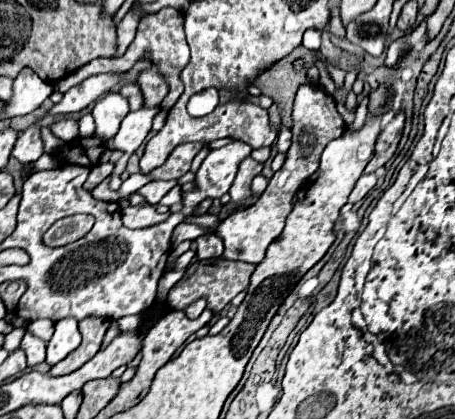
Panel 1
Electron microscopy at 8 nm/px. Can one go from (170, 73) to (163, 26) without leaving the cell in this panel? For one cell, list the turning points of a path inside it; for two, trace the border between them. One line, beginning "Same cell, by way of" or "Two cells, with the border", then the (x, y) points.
Same cell, by way of (167, 50)

